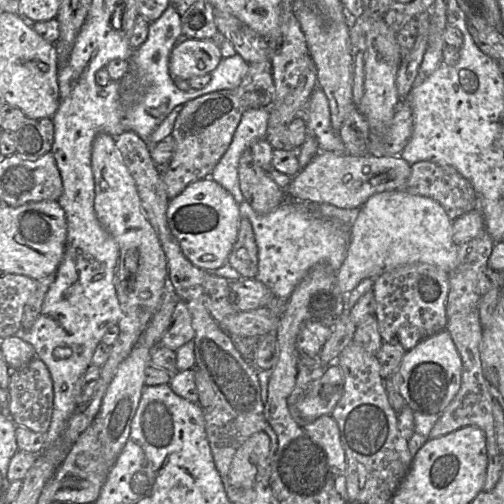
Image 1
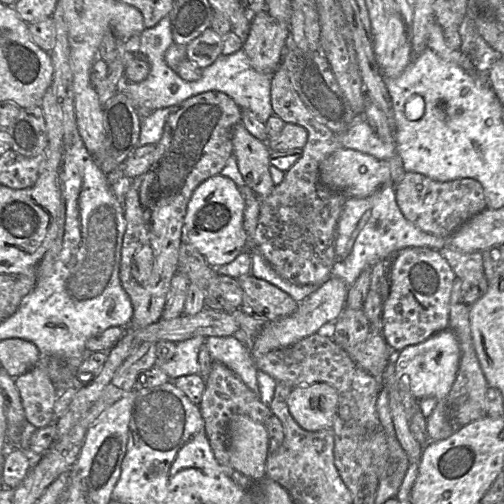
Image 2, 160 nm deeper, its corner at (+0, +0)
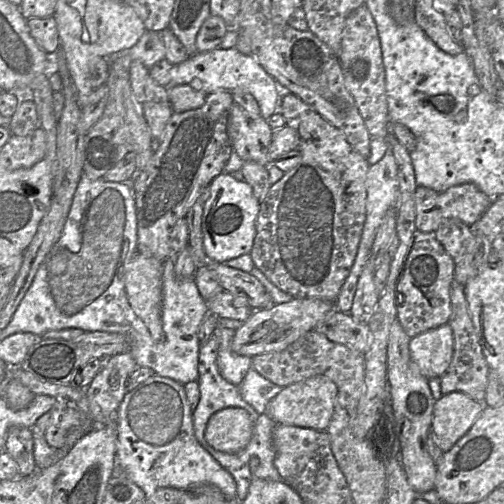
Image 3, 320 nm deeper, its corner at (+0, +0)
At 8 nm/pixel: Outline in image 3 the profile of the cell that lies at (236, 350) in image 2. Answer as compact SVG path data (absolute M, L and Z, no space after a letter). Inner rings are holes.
M216 335L200 348L199 378L200 402L193 411L194 433L201 445L209 445L205 431L209 419L218 411L228 407L244 408L256 423L261 414L241 396L239 386L228 382L220 373L217 355L219 340Z

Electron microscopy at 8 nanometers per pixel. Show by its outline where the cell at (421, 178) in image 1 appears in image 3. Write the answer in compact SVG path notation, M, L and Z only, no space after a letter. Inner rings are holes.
M471 183L453 186L445 192L436 192L430 188L417 186L415 190L416 230L423 233L435 233L451 221L461 221L470 227L479 220L491 202L487 195Z

